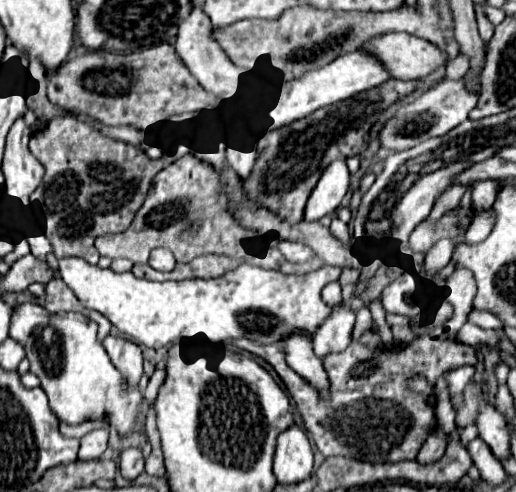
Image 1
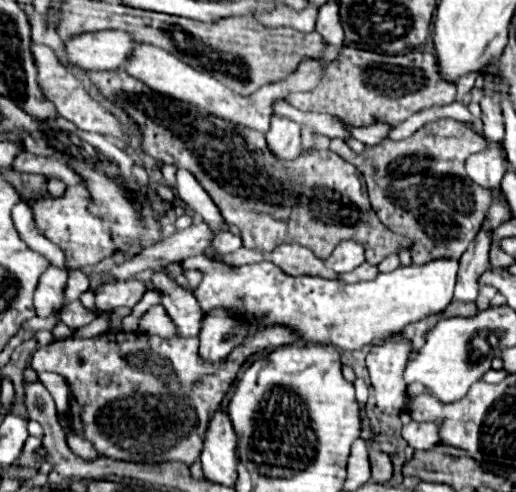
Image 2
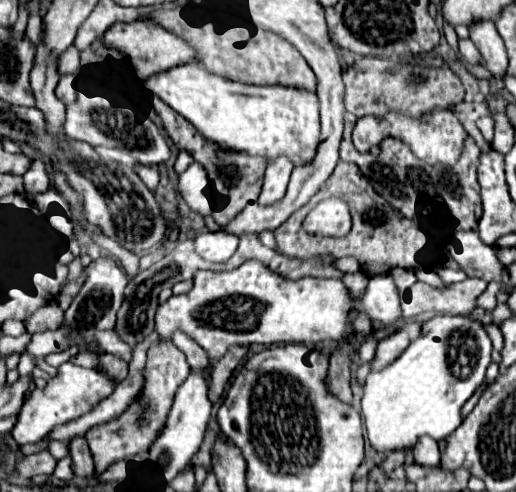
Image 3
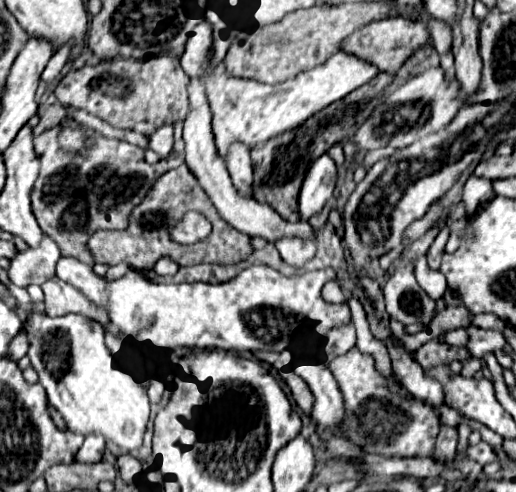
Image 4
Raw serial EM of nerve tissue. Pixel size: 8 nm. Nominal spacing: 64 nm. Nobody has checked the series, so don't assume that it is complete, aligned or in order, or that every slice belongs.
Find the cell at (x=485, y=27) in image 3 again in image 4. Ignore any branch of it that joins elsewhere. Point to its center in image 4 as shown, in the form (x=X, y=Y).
(x=24, y=74)

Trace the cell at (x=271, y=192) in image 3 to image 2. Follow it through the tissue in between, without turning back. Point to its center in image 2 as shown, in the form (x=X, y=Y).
(x=284, y=137)

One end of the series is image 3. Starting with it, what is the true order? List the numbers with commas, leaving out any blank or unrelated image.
3, 4, 1, 2

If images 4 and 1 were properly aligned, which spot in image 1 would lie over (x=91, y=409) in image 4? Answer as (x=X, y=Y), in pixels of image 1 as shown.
(x=90, y=409)

